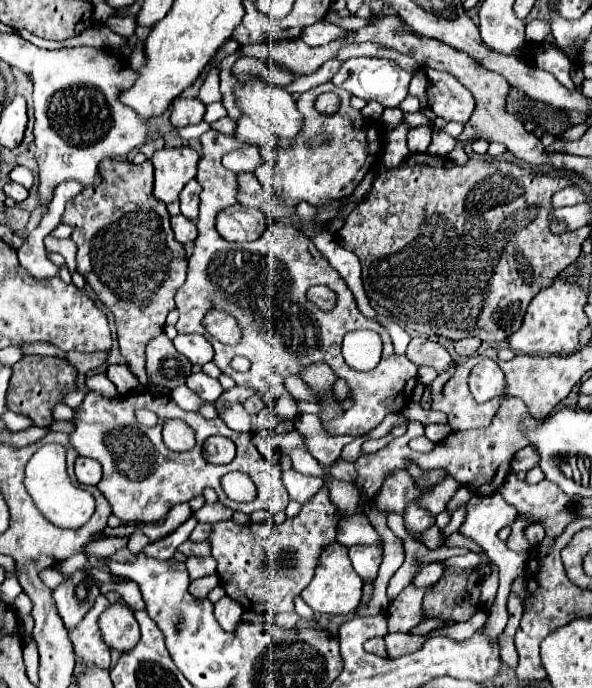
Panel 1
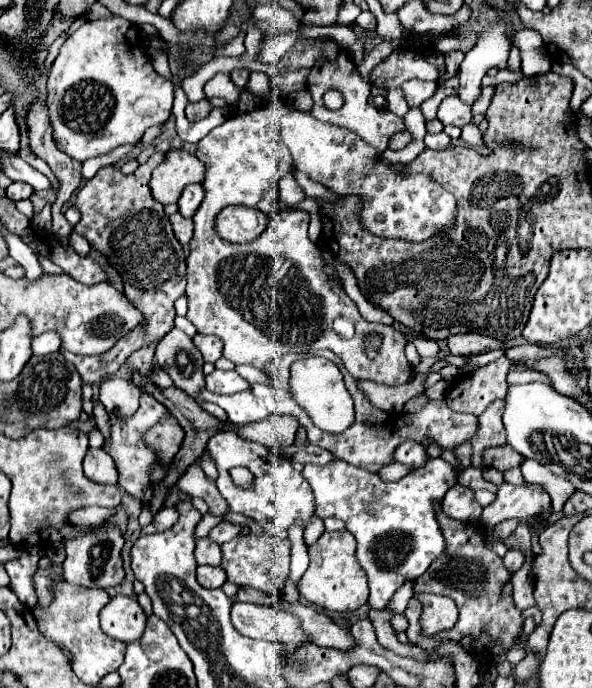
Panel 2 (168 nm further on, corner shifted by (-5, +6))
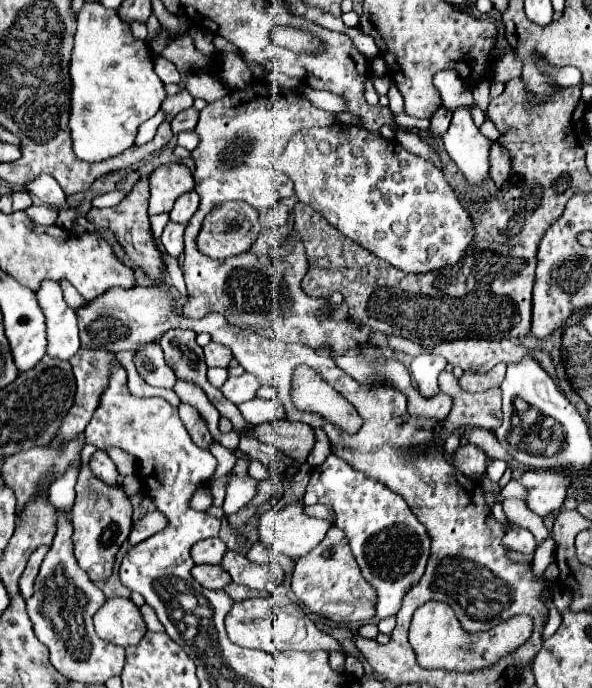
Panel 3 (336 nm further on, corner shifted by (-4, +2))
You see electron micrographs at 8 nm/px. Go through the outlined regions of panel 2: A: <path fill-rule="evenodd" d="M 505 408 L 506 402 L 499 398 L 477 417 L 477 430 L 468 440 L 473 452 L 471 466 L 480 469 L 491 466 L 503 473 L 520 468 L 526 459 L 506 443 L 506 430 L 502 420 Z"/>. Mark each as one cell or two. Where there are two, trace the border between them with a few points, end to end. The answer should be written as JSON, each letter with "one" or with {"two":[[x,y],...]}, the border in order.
{"A":{"two":[[506,444],[489,447],[481,457],[483,466]]}}

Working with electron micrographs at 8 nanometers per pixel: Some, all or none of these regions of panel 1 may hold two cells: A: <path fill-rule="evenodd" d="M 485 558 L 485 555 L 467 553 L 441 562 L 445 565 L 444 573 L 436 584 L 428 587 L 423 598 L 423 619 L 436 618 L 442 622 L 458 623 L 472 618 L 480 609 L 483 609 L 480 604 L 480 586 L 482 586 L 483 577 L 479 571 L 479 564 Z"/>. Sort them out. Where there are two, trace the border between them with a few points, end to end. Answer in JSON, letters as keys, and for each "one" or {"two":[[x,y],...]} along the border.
{"A":{"two":[[478,566],[461,567],[445,567]]}}

